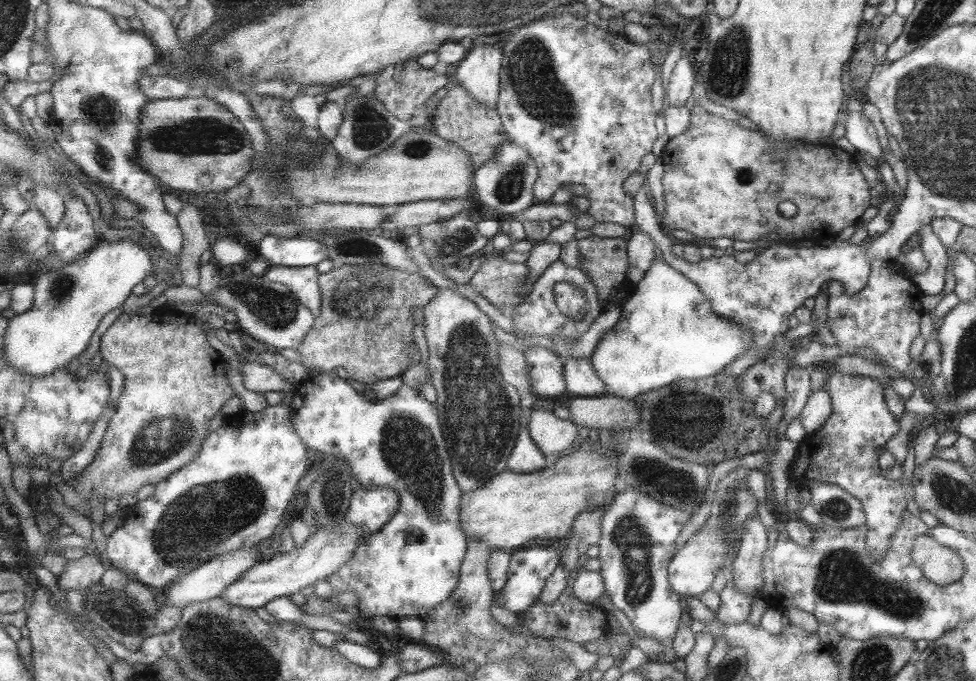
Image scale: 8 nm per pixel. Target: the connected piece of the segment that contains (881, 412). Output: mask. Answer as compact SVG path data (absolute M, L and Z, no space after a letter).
M829 371L824 376L824 388L829 395L830 413L823 426L813 434L807 435L798 443L794 459L790 465L790 484L833 484L854 496L861 503L864 512L864 543L871 560L884 556L893 533L901 524L906 499L903 487L895 480L881 476L875 453L883 450L887 440L897 432L896 418L887 410L883 398L883 387L873 378L863 375L848 375L842 372Z

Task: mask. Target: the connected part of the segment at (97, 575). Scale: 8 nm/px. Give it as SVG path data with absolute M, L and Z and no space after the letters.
M96 558L67 560L63 572L57 577L57 584L65 590L83 590L102 582L107 568Z

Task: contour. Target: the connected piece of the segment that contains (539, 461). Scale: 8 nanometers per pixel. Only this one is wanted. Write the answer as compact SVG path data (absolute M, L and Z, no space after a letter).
M521 428L507 461L507 469L515 473L537 472L545 464L543 453L535 446L534 440L529 438L526 428Z

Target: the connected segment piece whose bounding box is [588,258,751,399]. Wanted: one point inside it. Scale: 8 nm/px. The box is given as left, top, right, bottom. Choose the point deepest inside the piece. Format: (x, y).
(665, 332)

